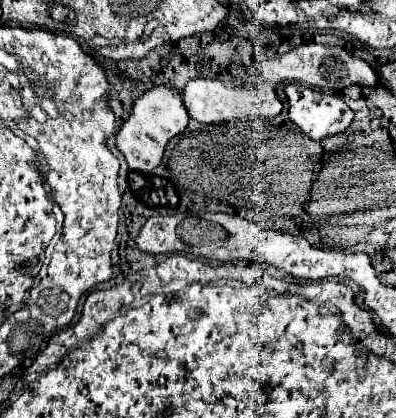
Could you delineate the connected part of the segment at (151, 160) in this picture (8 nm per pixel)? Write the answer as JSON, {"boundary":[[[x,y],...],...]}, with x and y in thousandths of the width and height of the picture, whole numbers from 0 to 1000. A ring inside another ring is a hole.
{"boundary":[[[386,208],[341,242],[331,280],[311,294],[306,313],[295,318],[295,356],[316,371],[331,409],[381,414],[391,400],[402,400],[427,333],[457,318],[472,294],[477,275],[467,266],[457,227],[427,208]]]}

